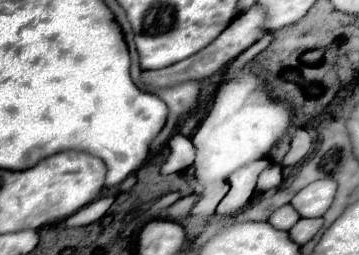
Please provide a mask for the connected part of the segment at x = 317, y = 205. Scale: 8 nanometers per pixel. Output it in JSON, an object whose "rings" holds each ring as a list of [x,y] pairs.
{"rings":[[[330,178],[316,180],[316,182],[304,186],[300,192],[296,192],[294,198],[290,200],[290,204],[302,218],[320,218],[330,208],[334,194],[336,194],[334,180],[330,180]]]}

